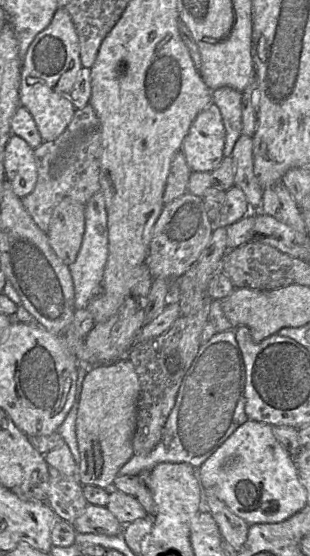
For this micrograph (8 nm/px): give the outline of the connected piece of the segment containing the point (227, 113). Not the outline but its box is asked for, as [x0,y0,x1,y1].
[212,87,242,157]

